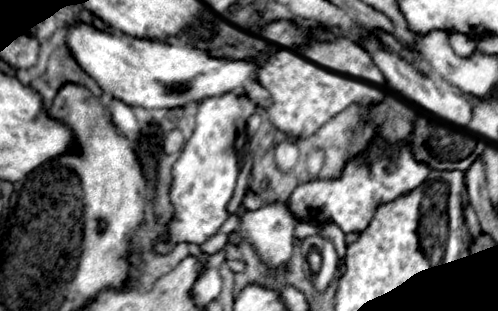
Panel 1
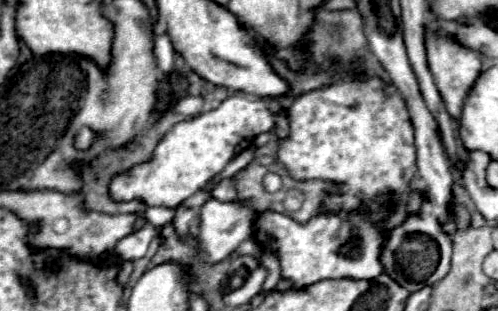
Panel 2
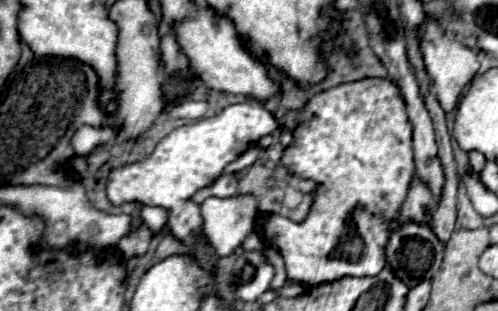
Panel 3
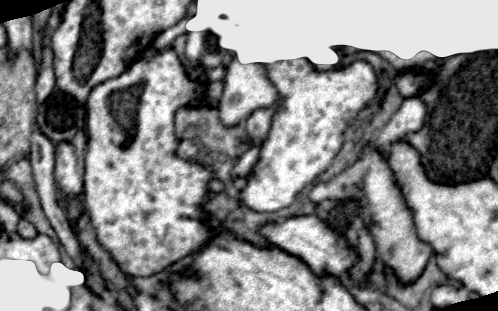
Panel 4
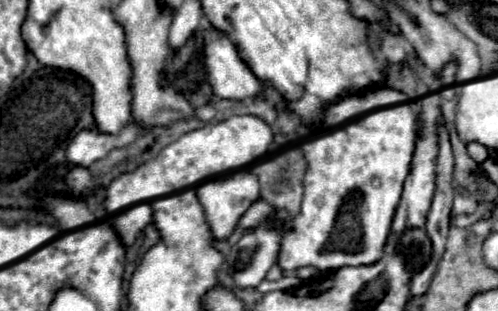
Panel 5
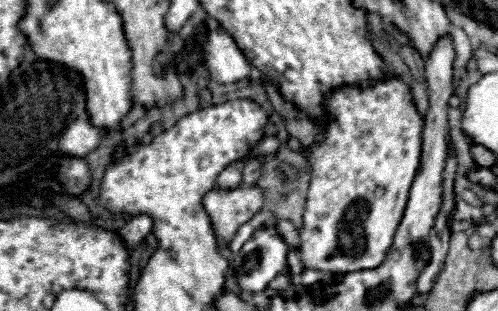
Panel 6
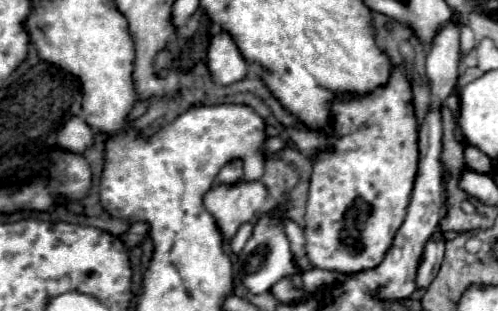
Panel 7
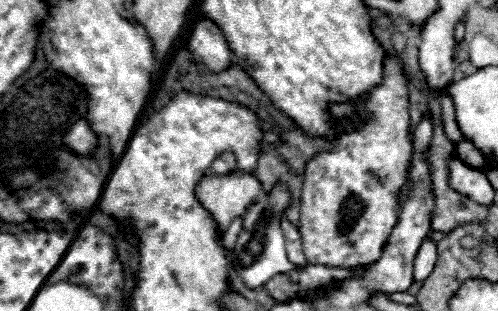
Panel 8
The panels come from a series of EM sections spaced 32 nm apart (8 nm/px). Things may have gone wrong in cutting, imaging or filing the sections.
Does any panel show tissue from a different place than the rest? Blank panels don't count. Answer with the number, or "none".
none

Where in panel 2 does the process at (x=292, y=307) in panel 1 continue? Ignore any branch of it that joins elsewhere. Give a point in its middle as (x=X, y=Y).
(x=198, y=308)

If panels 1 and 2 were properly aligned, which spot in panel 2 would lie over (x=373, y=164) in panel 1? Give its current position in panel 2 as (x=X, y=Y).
(x=338, y=238)

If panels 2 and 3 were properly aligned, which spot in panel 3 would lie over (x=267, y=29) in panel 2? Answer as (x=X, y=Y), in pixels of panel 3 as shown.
(x=267, y=30)

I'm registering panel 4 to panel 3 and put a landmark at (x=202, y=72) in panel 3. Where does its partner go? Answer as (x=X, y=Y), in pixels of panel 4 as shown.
(x=328, y=226)

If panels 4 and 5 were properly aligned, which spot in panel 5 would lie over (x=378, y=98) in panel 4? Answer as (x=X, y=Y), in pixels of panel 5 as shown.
(x=112, y=177)

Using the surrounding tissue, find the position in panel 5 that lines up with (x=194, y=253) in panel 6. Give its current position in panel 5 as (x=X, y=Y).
(x=191, y=245)

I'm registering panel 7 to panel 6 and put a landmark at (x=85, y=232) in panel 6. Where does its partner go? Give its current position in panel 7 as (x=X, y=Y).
(x=84, y=234)

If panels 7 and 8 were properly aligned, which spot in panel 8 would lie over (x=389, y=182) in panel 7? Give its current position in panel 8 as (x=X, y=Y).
(x=382, y=178)

